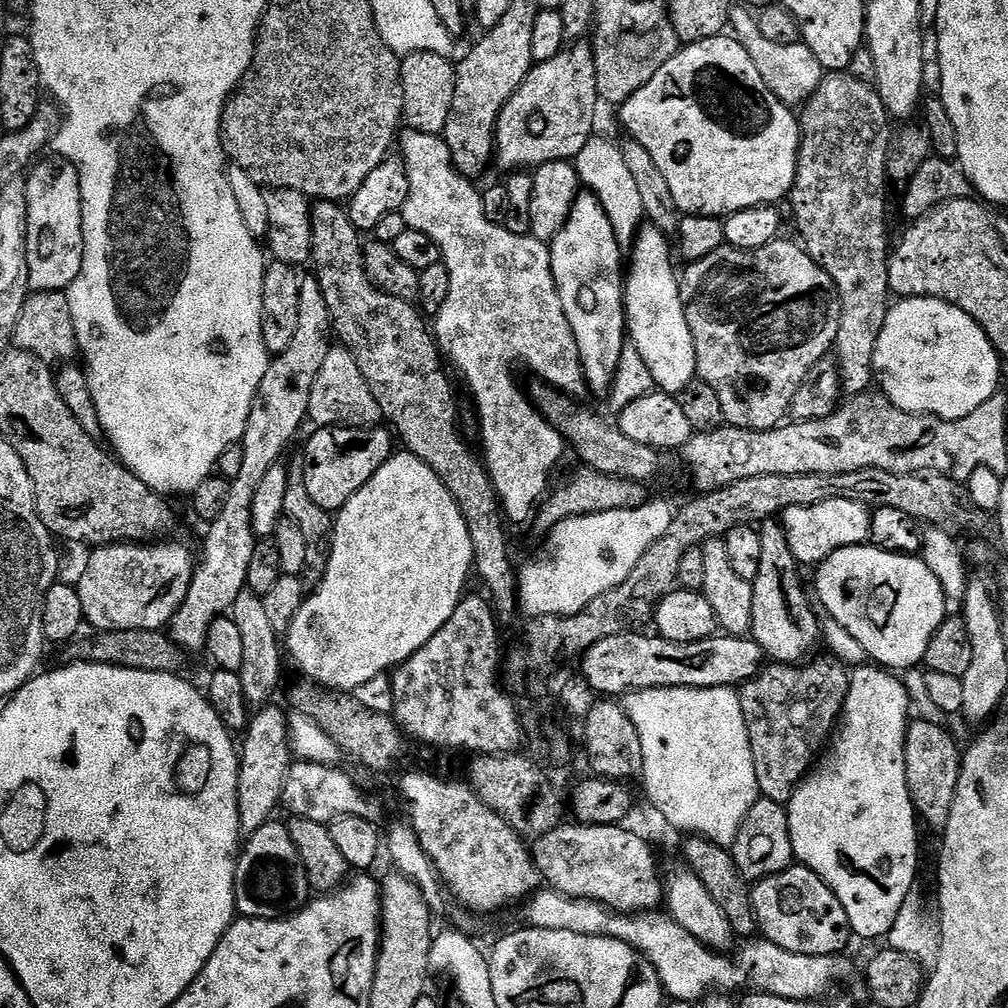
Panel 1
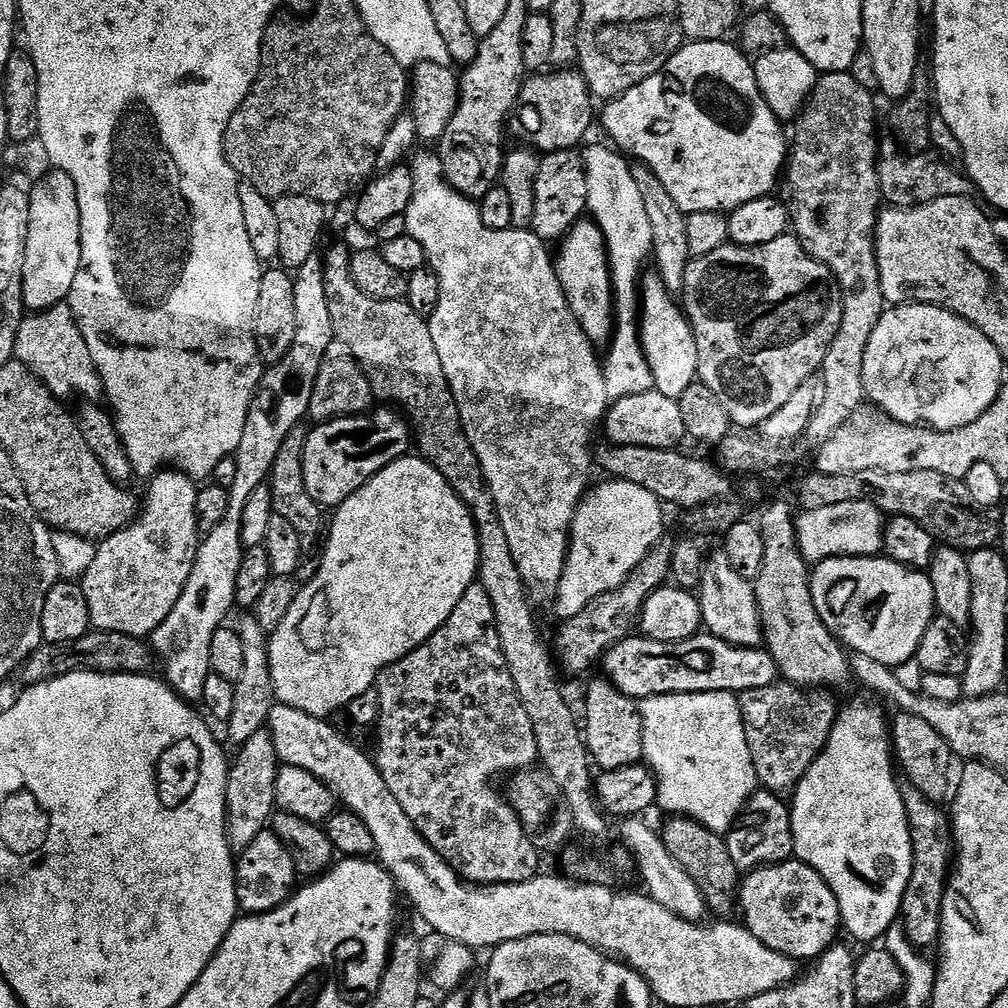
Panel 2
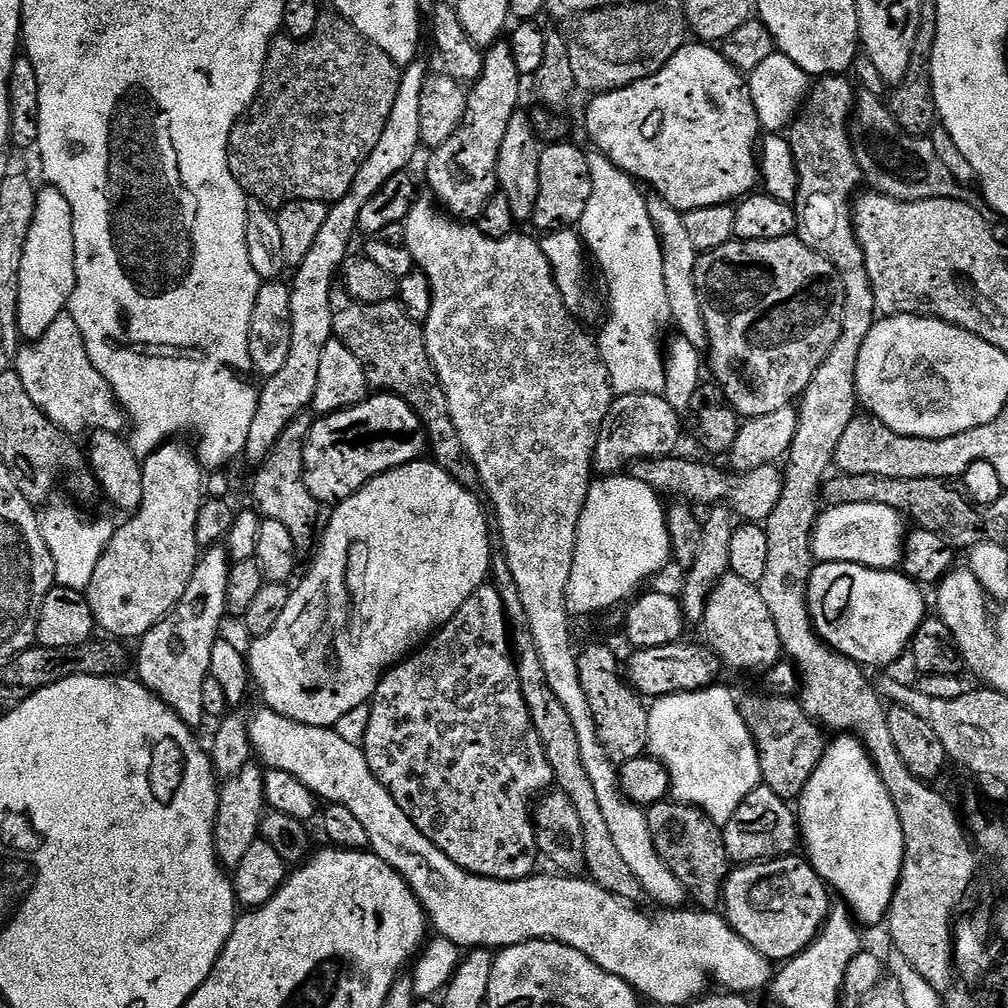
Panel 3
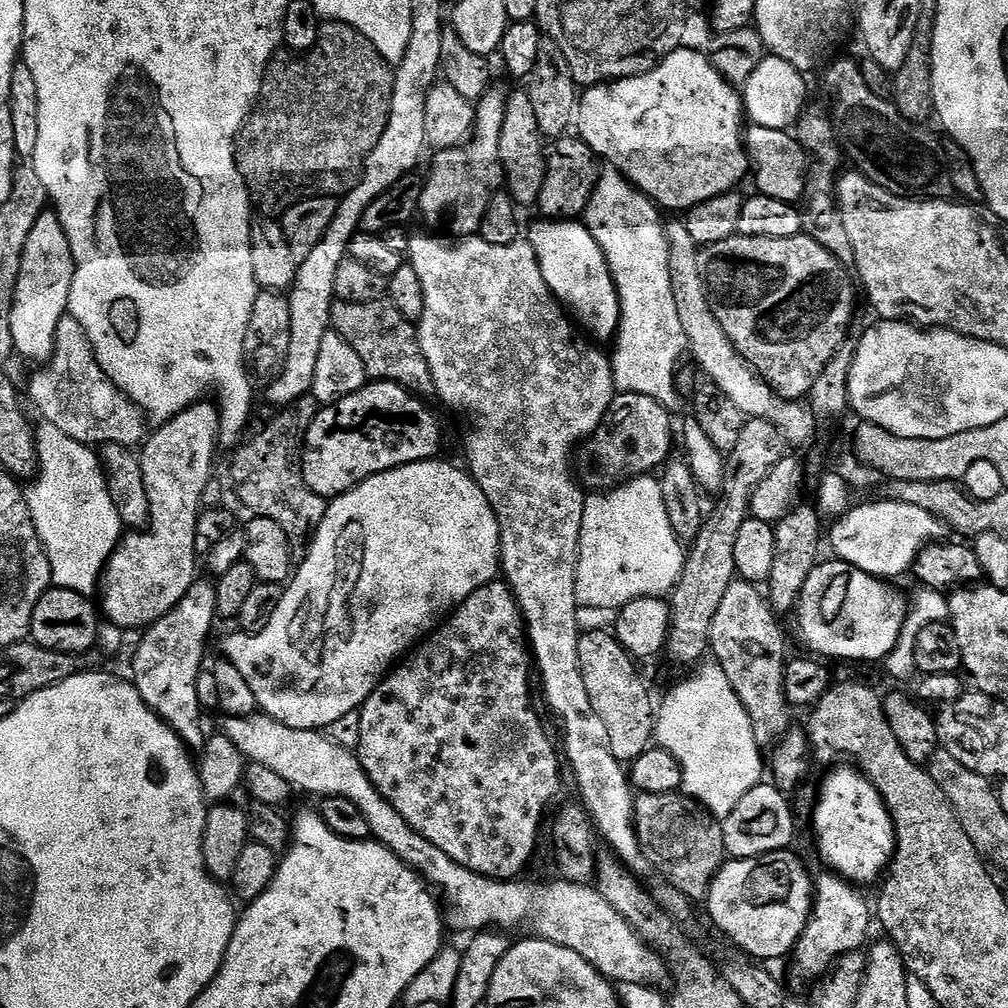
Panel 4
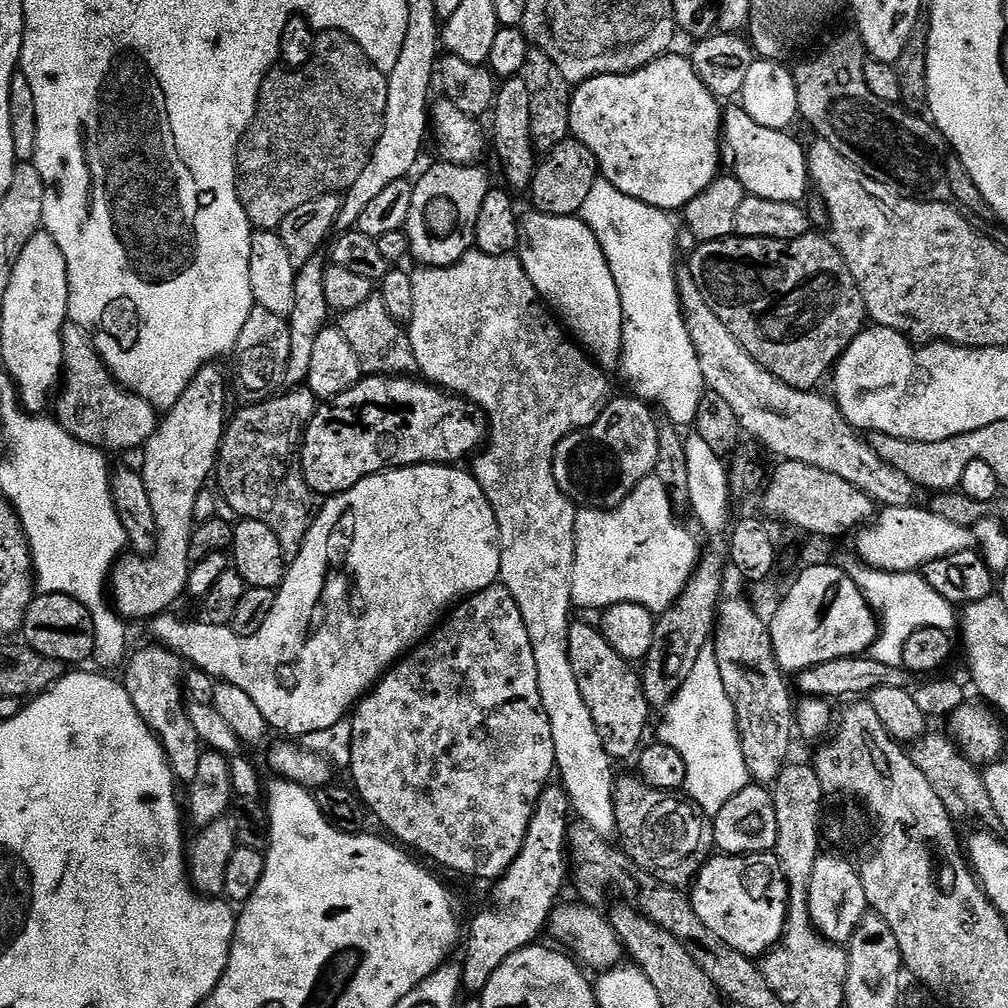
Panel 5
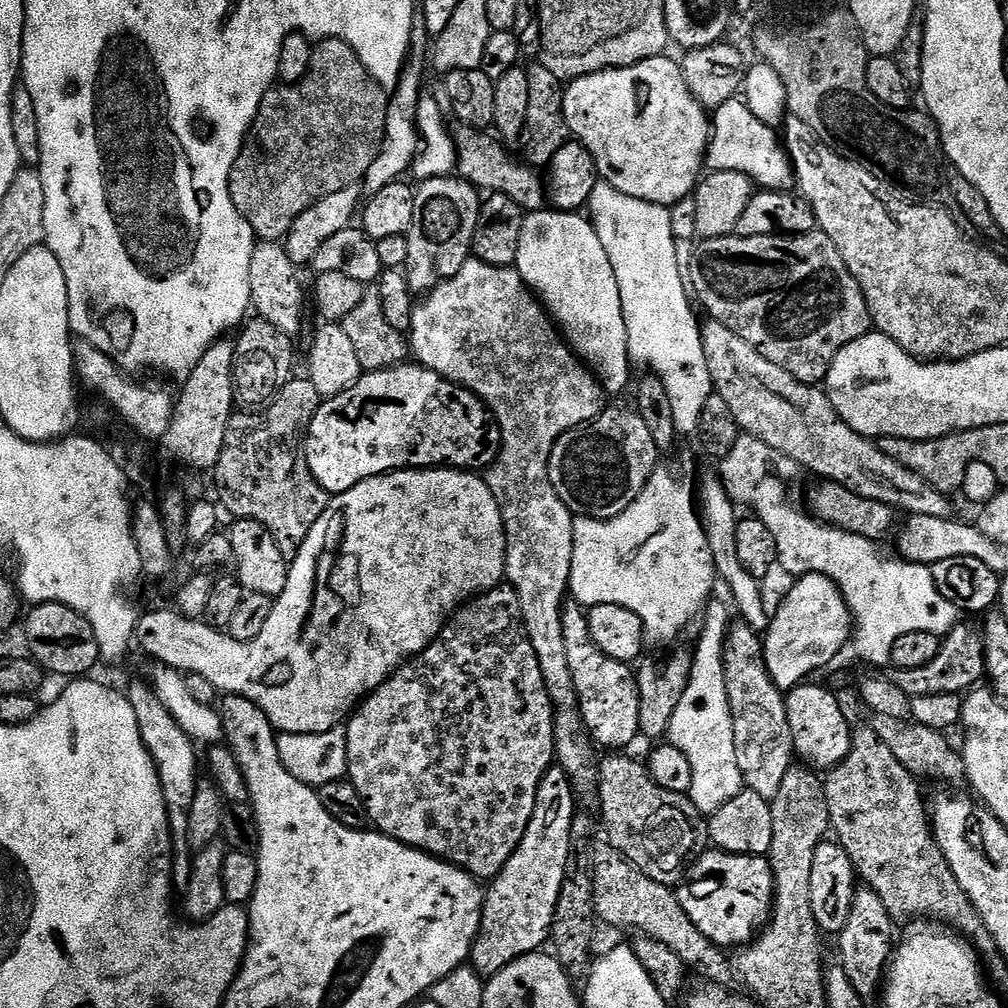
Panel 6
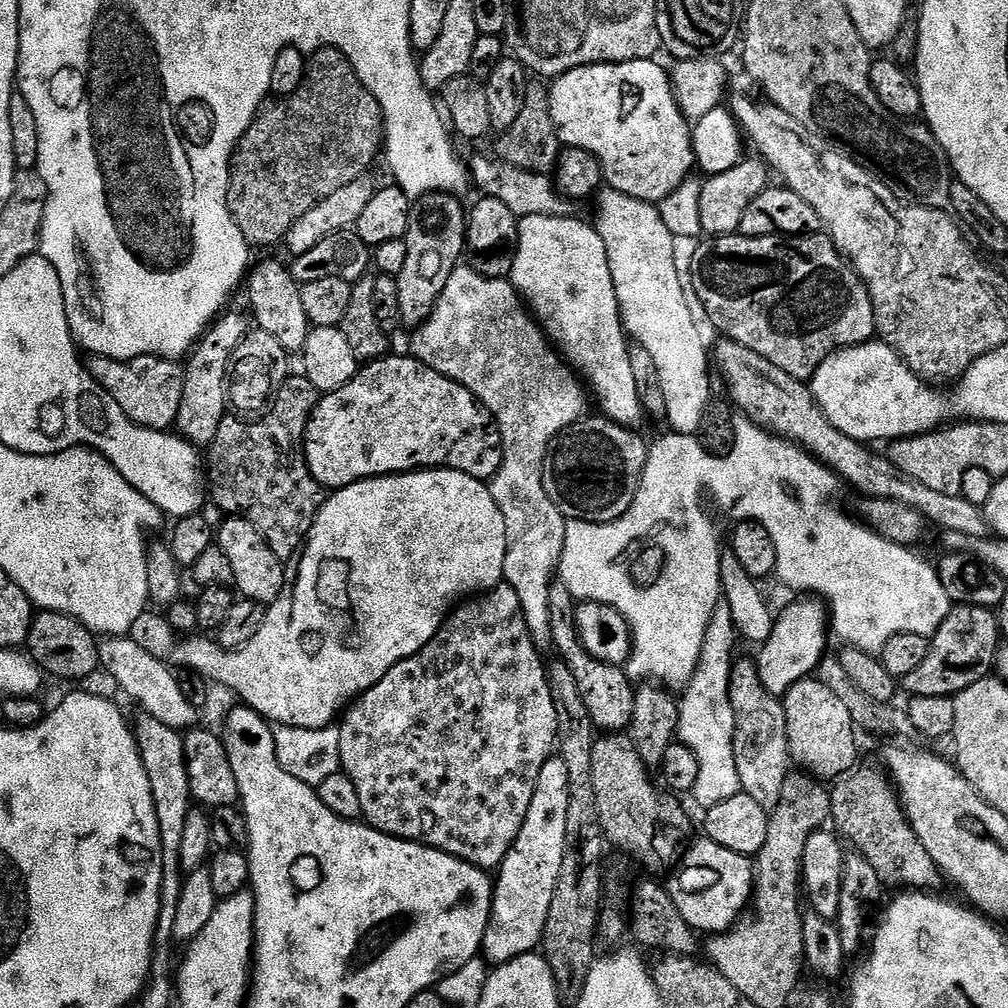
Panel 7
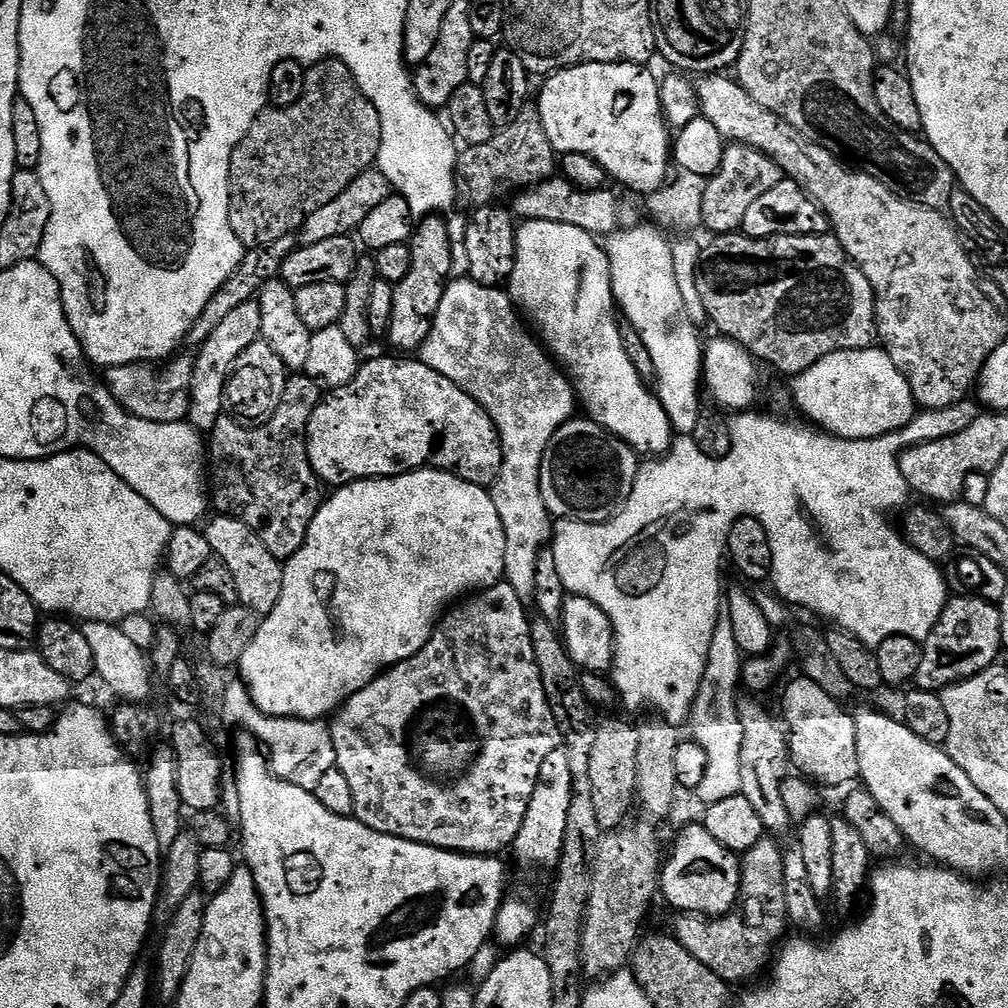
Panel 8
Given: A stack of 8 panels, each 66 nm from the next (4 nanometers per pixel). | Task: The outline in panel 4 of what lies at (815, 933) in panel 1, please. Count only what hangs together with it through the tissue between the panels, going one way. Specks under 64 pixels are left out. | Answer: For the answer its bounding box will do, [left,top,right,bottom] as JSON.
[706,854,814,962]

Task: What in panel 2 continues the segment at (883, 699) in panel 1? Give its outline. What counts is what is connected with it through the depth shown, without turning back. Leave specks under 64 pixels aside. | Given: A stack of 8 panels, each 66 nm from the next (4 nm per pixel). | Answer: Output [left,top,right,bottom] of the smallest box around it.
[790,704,914,946]

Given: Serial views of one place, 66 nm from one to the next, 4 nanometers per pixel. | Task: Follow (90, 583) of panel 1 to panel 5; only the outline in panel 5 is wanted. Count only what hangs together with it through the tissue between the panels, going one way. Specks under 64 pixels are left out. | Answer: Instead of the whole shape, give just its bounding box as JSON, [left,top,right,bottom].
[110,366,229,621]

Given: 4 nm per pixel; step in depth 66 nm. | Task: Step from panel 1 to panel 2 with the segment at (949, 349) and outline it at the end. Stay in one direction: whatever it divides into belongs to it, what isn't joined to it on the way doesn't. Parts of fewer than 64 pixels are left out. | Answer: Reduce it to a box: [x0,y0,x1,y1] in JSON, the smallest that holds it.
[862,304,1006,432]

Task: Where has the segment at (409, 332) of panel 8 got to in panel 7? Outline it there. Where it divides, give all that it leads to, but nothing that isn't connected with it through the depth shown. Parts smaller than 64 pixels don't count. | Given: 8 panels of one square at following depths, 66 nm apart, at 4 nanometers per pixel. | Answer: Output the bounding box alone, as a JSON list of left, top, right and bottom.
[395,192,468,330]

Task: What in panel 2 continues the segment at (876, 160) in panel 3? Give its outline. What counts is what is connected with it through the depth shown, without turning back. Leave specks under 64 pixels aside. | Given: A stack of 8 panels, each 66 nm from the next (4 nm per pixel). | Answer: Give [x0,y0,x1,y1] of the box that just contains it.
[876,142,974,208]

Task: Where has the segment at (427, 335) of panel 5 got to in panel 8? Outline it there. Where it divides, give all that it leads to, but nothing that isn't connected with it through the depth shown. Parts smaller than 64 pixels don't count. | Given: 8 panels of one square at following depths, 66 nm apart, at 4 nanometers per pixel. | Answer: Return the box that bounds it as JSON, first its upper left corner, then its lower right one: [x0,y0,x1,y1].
[418,278,578,602]

